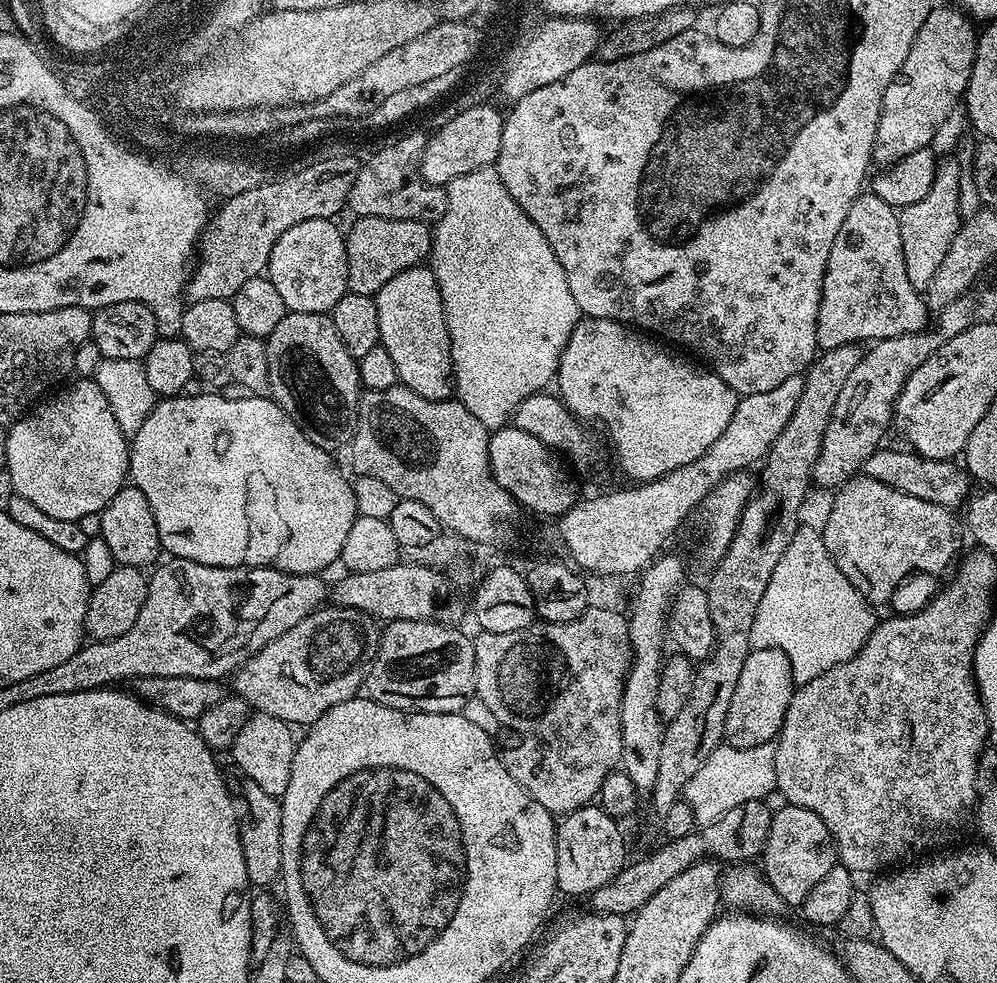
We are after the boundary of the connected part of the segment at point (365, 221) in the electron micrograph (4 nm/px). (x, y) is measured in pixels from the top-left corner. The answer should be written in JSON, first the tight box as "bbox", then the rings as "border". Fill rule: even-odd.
{"bbox":[344,216,433,297],"border":[[[361,216],[351,221],[352,229],[347,229],[344,245],[346,246],[346,262],[348,263],[348,286],[349,289],[363,296],[375,297],[378,290],[382,290],[382,286],[386,286],[386,282],[390,282],[390,278],[394,278],[394,274],[402,274],[402,270],[410,270],[411,268],[423,265],[432,254],[432,233],[433,229],[427,224],[418,222],[417,220],[403,220],[402,218],[366,218]]]}

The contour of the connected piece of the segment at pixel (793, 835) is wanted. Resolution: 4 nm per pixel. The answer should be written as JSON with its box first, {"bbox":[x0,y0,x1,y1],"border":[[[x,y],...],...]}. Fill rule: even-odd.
{"bbox":[762,804,838,906],"border":[[[793,804],[772,813],[770,834],[762,853],[763,860],[762,871],[768,885],[788,906],[803,905],[806,894],[810,894],[810,890],[814,890],[814,886],[829,876],[838,864],[836,845],[832,843],[830,830],[826,830],[826,822],[822,822],[814,810]]]}

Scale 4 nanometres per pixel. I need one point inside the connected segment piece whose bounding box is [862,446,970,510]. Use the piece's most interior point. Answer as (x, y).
(940, 481)

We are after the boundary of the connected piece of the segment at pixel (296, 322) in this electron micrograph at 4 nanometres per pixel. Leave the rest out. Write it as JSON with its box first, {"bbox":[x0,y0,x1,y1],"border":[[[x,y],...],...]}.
{"bbox":[266,312,362,453],"border":[[[288,312],[278,322],[276,329],[266,337],[268,357],[270,358],[270,396],[280,405],[286,415],[314,442],[314,446],[335,453],[336,448],[351,445],[352,435],[356,433],[358,422],[358,406],[362,395],[362,385],[357,357],[351,356],[338,338],[338,330],[334,330],[331,315],[323,312],[306,314],[305,312]]]}

